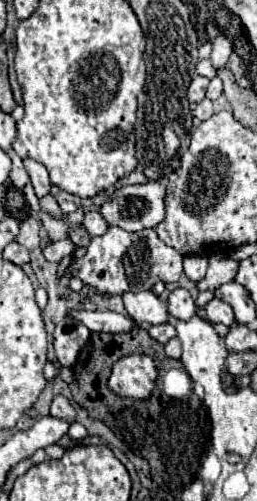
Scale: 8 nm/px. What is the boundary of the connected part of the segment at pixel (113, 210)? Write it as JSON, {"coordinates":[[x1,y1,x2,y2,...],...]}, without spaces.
{"coordinates":[[149,181,145,185,125,185,101,207,101,215,109,225,125,231,157,227,163,221,163,197,165,189,157,181]]}

